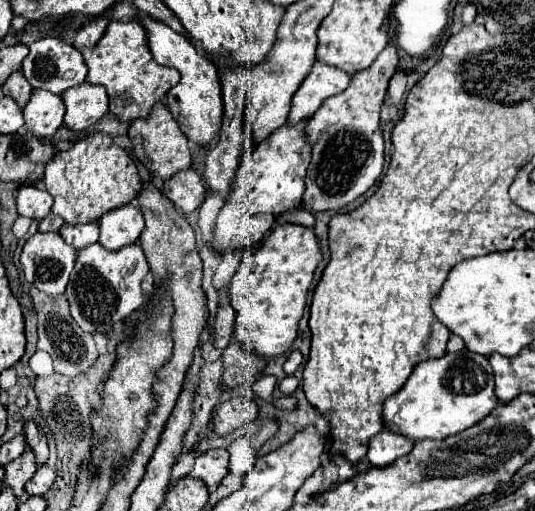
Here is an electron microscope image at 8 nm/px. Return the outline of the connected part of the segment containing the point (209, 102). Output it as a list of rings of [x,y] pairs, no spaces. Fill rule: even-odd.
[[[143,17],[139,21],[147,29],[149,49],[153,53],[153,59],[159,61],[159,65],[175,67],[181,73],[181,81],[167,93],[167,105],[171,113],[175,113],[175,119],[181,131],[187,135],[189,141],[197,145],[209,147],[217,143],[221,135],[221,125],[223,125],[223,97],[221,97],[217,67],[213,65],[211,59],[197,53],[197,49],[189,43],[185,35],[173,31],[169,25],[161,21],[153,21],[151,17]]]

